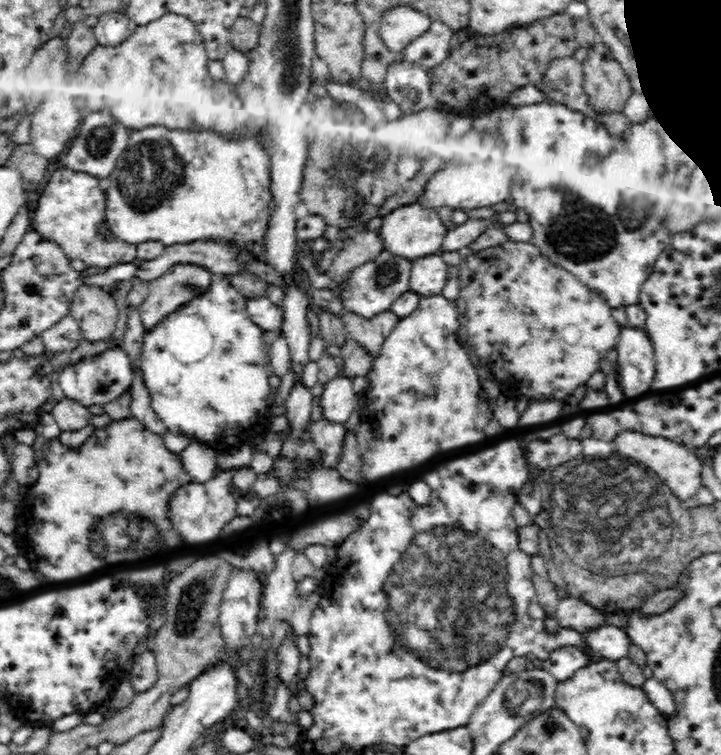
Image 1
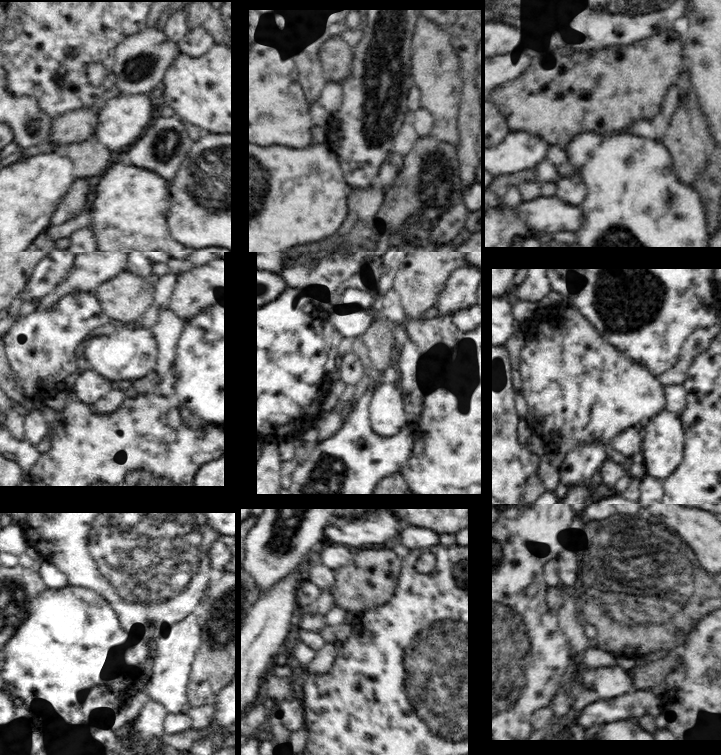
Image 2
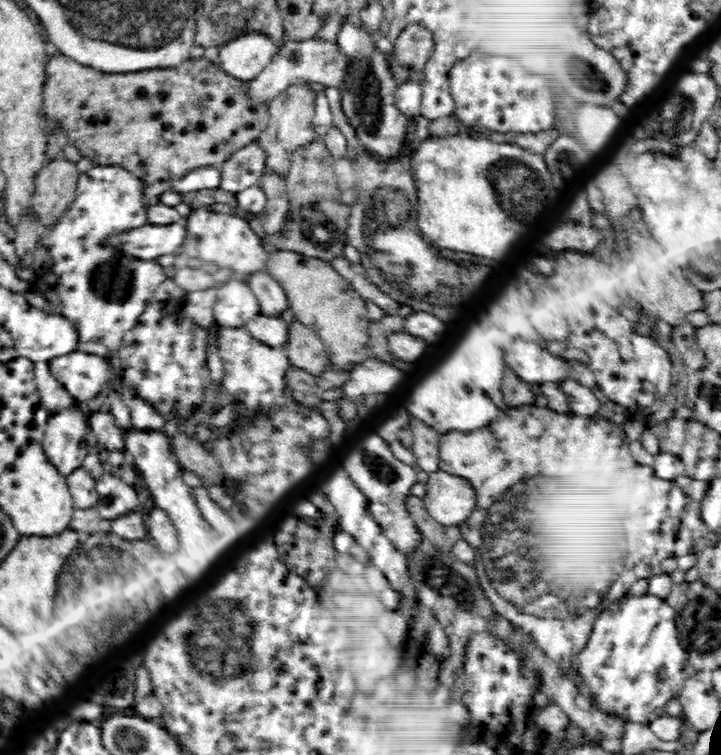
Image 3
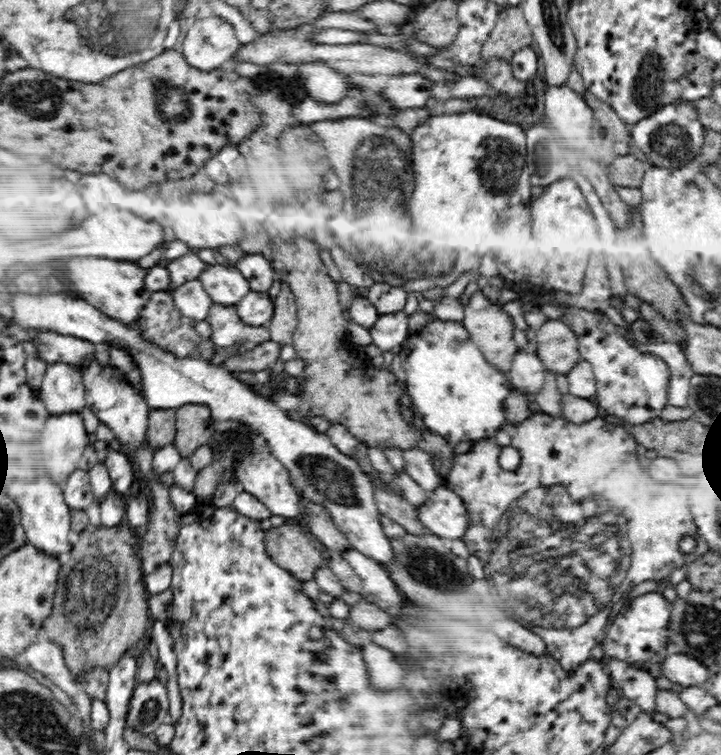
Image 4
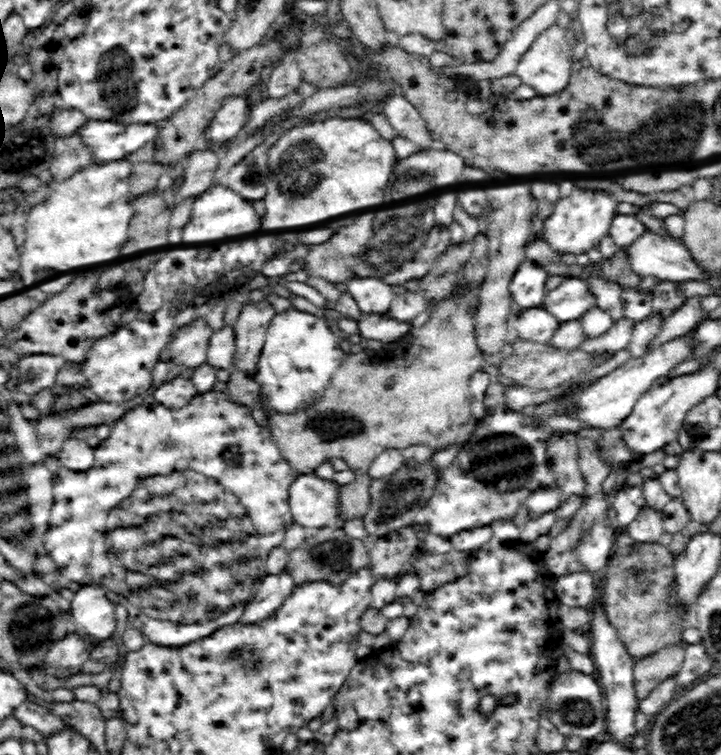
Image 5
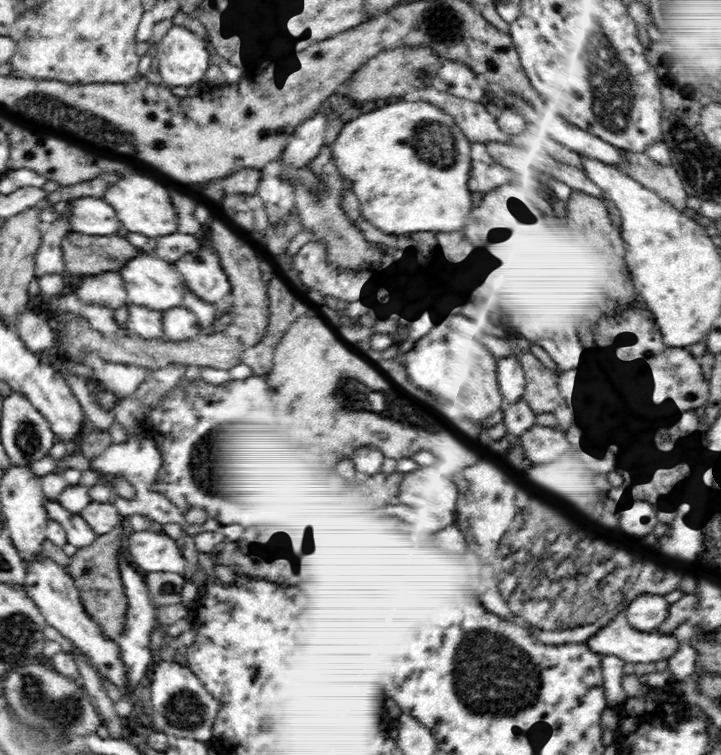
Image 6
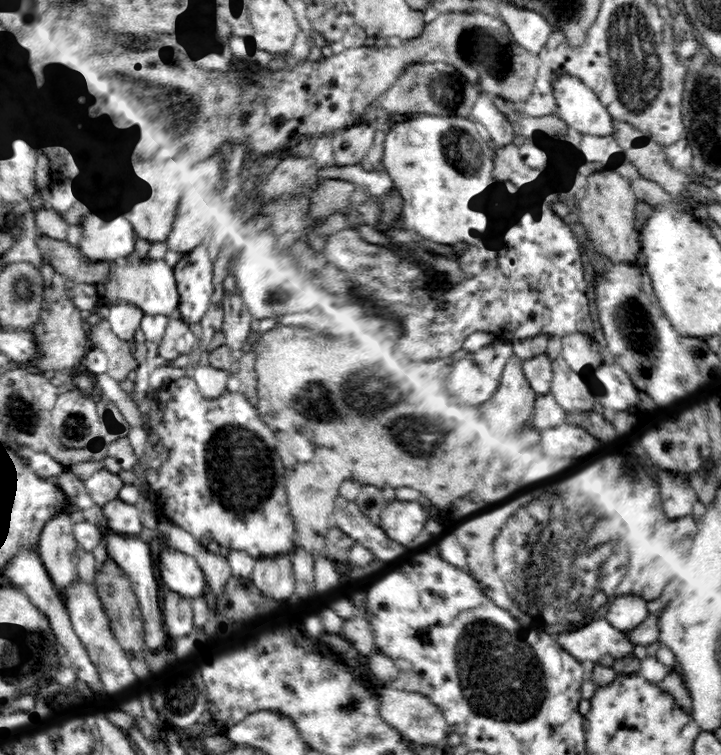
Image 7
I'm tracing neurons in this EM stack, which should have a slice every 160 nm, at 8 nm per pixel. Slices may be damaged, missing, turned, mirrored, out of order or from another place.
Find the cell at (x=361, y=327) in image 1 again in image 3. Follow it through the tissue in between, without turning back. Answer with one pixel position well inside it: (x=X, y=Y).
(x=305, y=352)

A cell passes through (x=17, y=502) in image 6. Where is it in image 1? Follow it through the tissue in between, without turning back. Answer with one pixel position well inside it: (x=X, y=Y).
(x=636, y=366)

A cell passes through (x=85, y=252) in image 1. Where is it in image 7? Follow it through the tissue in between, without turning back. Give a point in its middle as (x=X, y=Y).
(x=537, y=275)

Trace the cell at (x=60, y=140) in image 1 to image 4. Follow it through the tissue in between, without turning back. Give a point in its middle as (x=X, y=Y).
(x=570, y=116)

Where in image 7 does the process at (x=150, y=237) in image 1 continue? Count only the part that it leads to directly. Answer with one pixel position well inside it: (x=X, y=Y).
(x=443, y=169)

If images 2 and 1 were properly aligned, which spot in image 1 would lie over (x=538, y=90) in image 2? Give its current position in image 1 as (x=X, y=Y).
(x=449, y=71)

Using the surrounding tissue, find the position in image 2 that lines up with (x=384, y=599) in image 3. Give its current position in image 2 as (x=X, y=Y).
(x=301, y=609)

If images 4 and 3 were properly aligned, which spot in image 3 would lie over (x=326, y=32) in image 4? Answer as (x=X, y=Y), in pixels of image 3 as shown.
(x=344, y=45)

